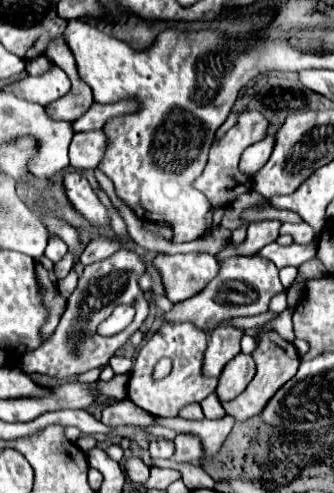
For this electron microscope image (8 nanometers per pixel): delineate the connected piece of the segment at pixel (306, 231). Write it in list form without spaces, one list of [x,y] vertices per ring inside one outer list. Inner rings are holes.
[[[283,224],[281,234],[291,234],[297,244],[311,244],[317,240],[317,232],[309,224]]]

